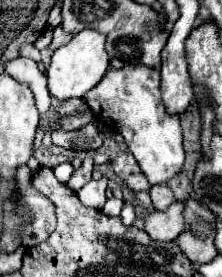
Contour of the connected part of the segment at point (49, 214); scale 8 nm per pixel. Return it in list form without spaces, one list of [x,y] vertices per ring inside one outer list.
[[[28,166],[18,168],[16,180],[18,180],[18,188],[22,188],[20,198],[18,198],[20,206],[26,206],[34,212],[34,218],[26,226],[24,240],[22,240],[22,246],[30,248],[30,246],[36,246],[36,244],[44,242],[52,234],[52,230],[56,226],[54,204],[32,186],[32,174],[30,174]]]

